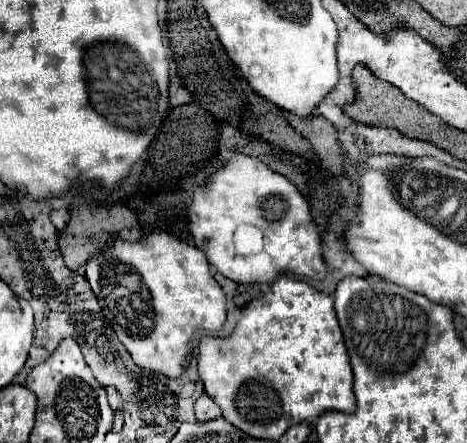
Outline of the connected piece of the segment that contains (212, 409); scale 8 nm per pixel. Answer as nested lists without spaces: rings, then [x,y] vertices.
[[[203,393],[199,397],[199,401],[195,401],[195,417],[197,417],[197,421],[217,419],[217,417],[221,417],[221,409],[219,409],[219,405],[209,395]]]

